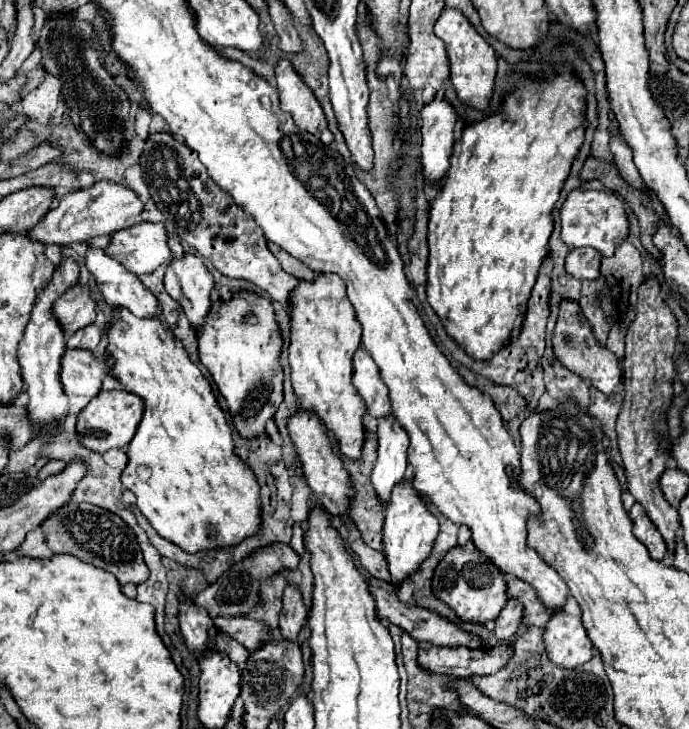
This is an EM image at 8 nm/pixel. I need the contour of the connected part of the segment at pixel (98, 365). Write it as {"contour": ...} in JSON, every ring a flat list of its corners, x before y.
{"contour":[[70,349,62,359,60,381,69,399,70,413,78,414,98,395,102,379,110,373,108,355,96,357,90,351]]}

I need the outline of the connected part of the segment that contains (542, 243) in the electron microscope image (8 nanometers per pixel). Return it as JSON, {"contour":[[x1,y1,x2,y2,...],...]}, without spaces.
{"contour":[[570,65,558,67,552,79,544,79,540,83,524,77,514,85,512,93,504,95,496,113,468,125,456,143,454,125,458,115,446,99,434,99,420,111,420,161,424,179,440,181,444,177,440,181,438,195,430,205,430,263,426,295,428,303,446,325,446,331,476,359,490,359,500,351,510,339,514,319,522,309,526,309,538,269,548,255,548,239,554,229,554,203,558,201,572,163,584,143,584,131,588,127,584,115,586,93,586,87]]}

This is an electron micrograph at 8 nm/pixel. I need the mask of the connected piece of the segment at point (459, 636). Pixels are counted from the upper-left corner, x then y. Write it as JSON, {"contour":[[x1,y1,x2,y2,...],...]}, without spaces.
{"contour":[[370,579,370,593,376,599,376,611,380,619,388,619,390,623,398,625,400,629,404,629,412,639,420,641,420,643,432,643,436,647,468,647,468,649,480,649,486,647,482,639,478,639,478,635,470,635,468,631,462,631,458,625,454,625,452,621,440,617,438,613,432,613,424,607,418,607,414,603,402,603,396,595,396,589,390,587,390,583,384,583,380,579]]}

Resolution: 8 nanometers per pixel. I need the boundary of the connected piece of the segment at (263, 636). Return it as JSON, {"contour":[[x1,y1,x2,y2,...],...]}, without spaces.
{"contour":[[218,617,214,619,214,625,218,627,218,631,232,635,248,649,258,649,260,643,272,641,270,631,262,627,262,623,250,621,246,617]]}

